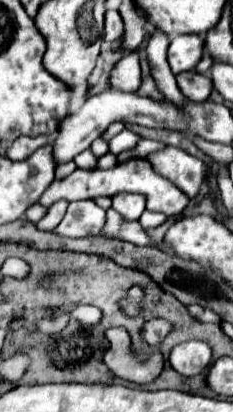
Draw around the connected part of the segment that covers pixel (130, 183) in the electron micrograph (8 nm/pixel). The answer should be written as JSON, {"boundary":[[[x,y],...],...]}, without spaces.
{"boundary":[[[129,159],[125,163],[117,163],[115,167],[103,171],[103,169],[75,169],[69,177],[61,181],[53,181],[49,189],[41,197],[41,205],[51,207],[55,201],[65,199],[65,201],[77,201],[77,199],[95,199],[95,197],[115,197],[117,193],[139,193],[147,199],[147,209],[149,211],[159,211],[165,215],[179,215],[187,207],[189,199],[187,195],[177,189],[171,181],[163,179],[161,175],[153,173],[151,165],[147,159]]]}

